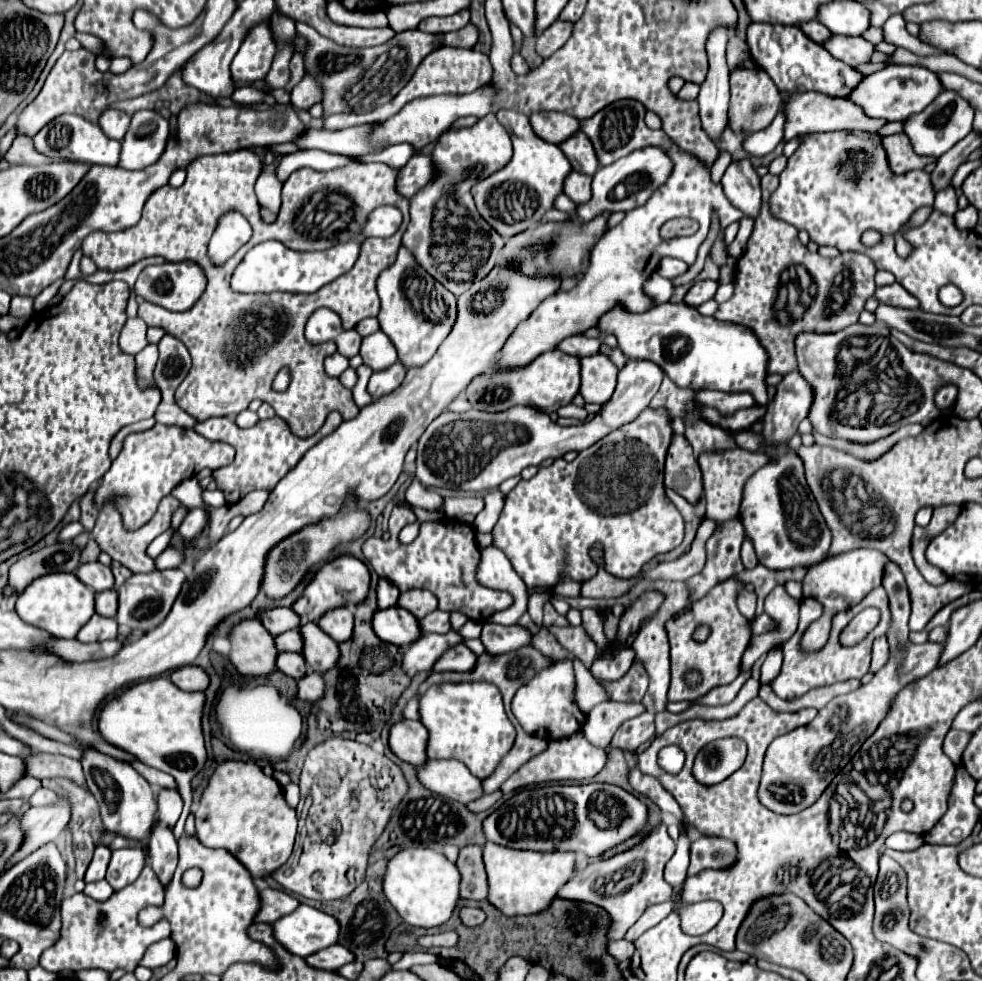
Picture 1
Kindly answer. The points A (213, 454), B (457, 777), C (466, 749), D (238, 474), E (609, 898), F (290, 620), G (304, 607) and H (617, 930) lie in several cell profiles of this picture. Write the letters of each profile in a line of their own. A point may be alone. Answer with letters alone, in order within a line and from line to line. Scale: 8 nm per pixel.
A
B
C
D
E H
F
G

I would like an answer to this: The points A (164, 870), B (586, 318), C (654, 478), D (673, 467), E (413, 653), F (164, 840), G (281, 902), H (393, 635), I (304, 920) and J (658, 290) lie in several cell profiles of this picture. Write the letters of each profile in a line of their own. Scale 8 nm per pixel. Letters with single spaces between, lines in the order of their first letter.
A F
B
C
D
E
G
H
I
J

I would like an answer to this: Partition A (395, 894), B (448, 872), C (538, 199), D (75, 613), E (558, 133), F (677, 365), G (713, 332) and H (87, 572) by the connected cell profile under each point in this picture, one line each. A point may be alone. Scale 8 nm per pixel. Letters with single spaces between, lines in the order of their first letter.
A B
C
D
E
F G
H

